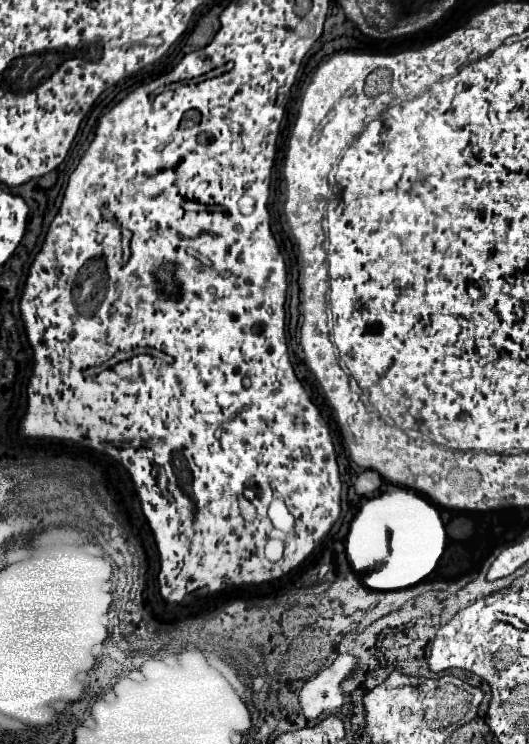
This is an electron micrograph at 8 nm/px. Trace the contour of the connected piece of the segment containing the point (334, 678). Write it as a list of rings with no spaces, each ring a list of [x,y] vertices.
[[[339,655],[335,663],[323,669],[317,677],[309,679],[301,693],[299,705],[307,719],[317,719],[321,713],[337,713],[343,705],[341,681],[351,673],[357,659],[351,655]]]

